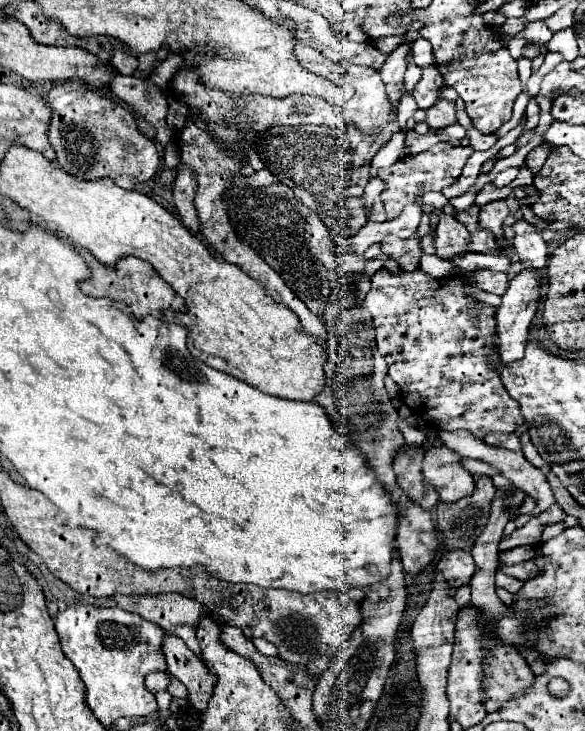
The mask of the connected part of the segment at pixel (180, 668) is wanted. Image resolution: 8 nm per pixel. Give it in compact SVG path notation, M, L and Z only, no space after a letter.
M164 633L162 651L166 657L166 665L172 677L182 681L188 689L188 701L194 709L204 711L208 707L208 701L214 691L214 675L206 669L204 661L194 655L182 639Z

